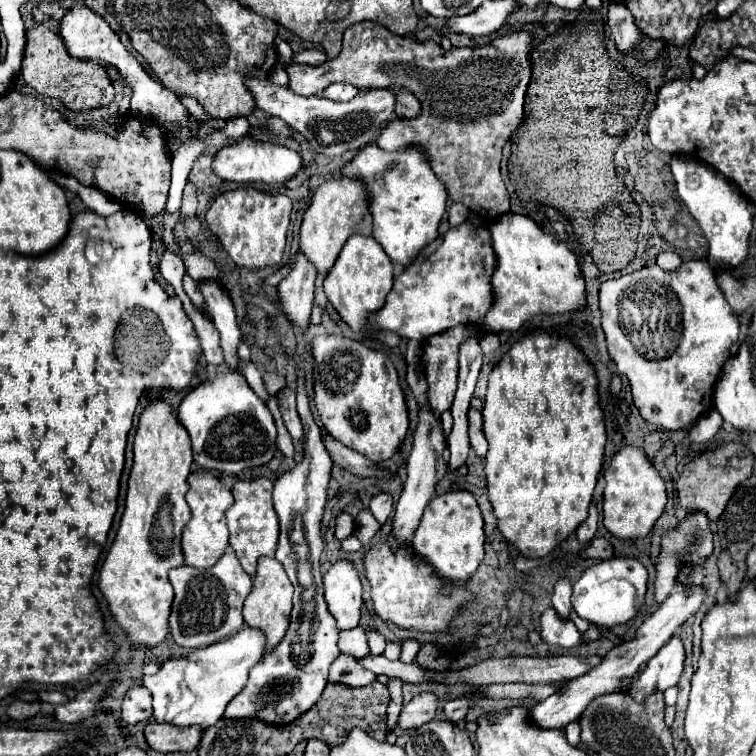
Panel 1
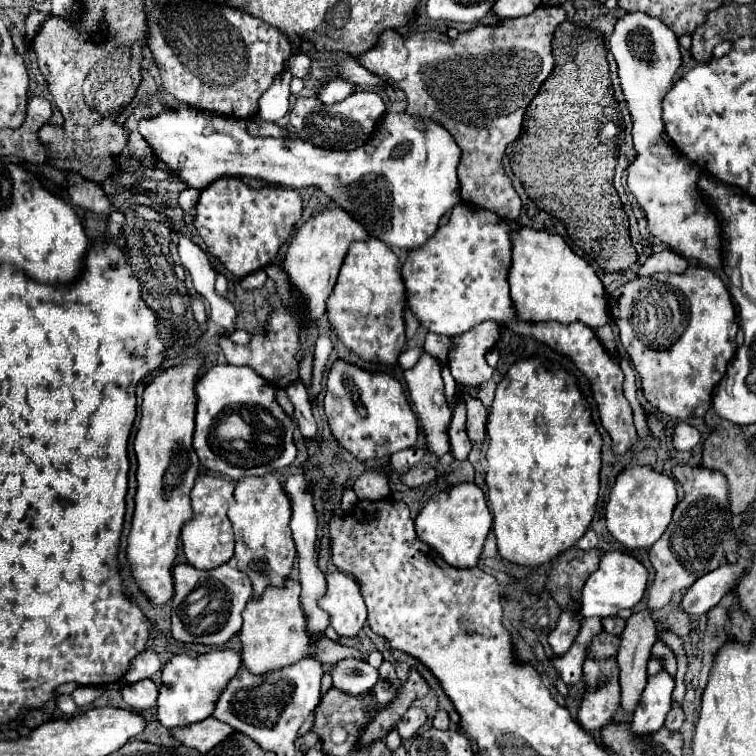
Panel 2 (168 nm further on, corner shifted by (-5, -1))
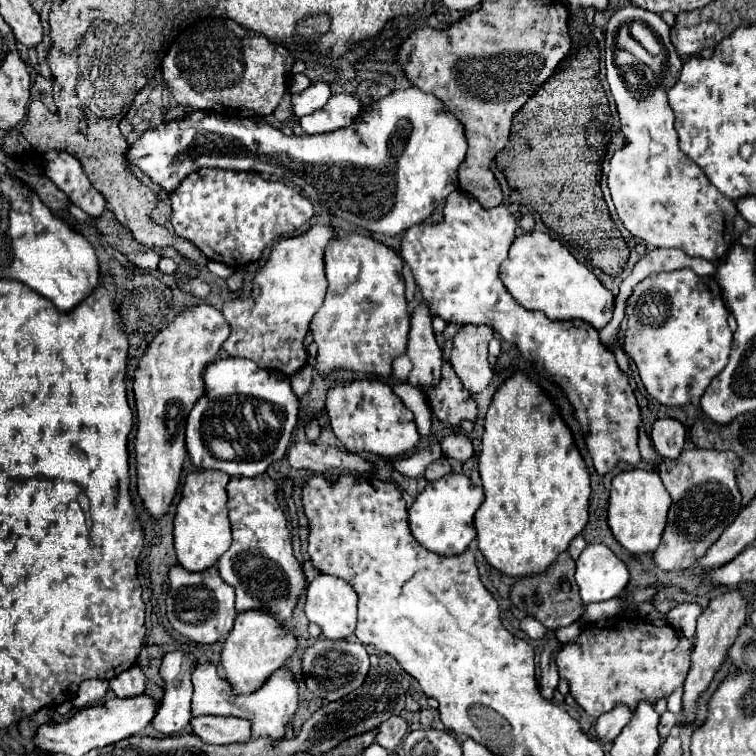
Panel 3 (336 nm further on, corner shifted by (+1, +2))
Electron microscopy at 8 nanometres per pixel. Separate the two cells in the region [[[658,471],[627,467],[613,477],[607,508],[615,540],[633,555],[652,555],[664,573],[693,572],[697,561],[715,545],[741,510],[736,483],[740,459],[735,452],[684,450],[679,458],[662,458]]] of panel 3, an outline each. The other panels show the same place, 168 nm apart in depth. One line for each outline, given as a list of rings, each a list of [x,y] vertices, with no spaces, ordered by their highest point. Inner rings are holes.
[[[684,450],[679,458],[662,458],[658,474],[670,494],[672,504],[661,535],[661,543],[653,551],[655,566],[664,573],[693,572],[697,561],[715,545],[724,530],[735,521],[741,510],[741,494],[736,483],[740,459],[735,452]]]
[[[641,466],[627,467],[613,477],[607,508],[608,526],[615,540],[633,555],[652,555],[661,543],[672,500],[658,471],[639,470]]]

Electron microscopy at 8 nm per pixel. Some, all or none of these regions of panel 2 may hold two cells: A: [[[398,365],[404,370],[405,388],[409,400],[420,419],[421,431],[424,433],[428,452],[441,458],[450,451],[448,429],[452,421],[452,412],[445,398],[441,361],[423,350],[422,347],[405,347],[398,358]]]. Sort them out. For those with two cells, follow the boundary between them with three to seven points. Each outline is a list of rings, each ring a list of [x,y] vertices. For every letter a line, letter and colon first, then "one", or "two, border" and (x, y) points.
A: two, border (422, 349), (415, 364), (404, 370)

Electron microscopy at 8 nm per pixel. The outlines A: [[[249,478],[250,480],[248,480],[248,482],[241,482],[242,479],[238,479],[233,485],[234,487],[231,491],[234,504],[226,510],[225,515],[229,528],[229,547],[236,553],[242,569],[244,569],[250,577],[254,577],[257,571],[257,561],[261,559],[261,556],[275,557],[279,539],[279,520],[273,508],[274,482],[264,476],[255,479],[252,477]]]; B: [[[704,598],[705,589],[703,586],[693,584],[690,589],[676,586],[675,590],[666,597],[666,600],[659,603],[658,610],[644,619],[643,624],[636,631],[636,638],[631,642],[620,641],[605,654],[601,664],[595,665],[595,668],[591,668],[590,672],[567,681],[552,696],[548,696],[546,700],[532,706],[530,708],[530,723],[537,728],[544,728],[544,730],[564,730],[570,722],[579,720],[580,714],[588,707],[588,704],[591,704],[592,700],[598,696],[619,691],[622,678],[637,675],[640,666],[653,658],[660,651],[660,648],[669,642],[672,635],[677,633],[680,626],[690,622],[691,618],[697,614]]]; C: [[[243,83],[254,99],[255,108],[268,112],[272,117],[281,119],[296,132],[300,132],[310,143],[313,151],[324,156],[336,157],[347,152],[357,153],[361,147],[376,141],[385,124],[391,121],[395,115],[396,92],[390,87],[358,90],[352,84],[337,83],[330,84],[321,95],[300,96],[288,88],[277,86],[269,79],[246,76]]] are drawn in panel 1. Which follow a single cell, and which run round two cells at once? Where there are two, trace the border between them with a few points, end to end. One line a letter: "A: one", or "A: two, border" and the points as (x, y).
A: one
B: one
C: two, border (359, 90), (347, 101), (333, 101), (321, 94)

